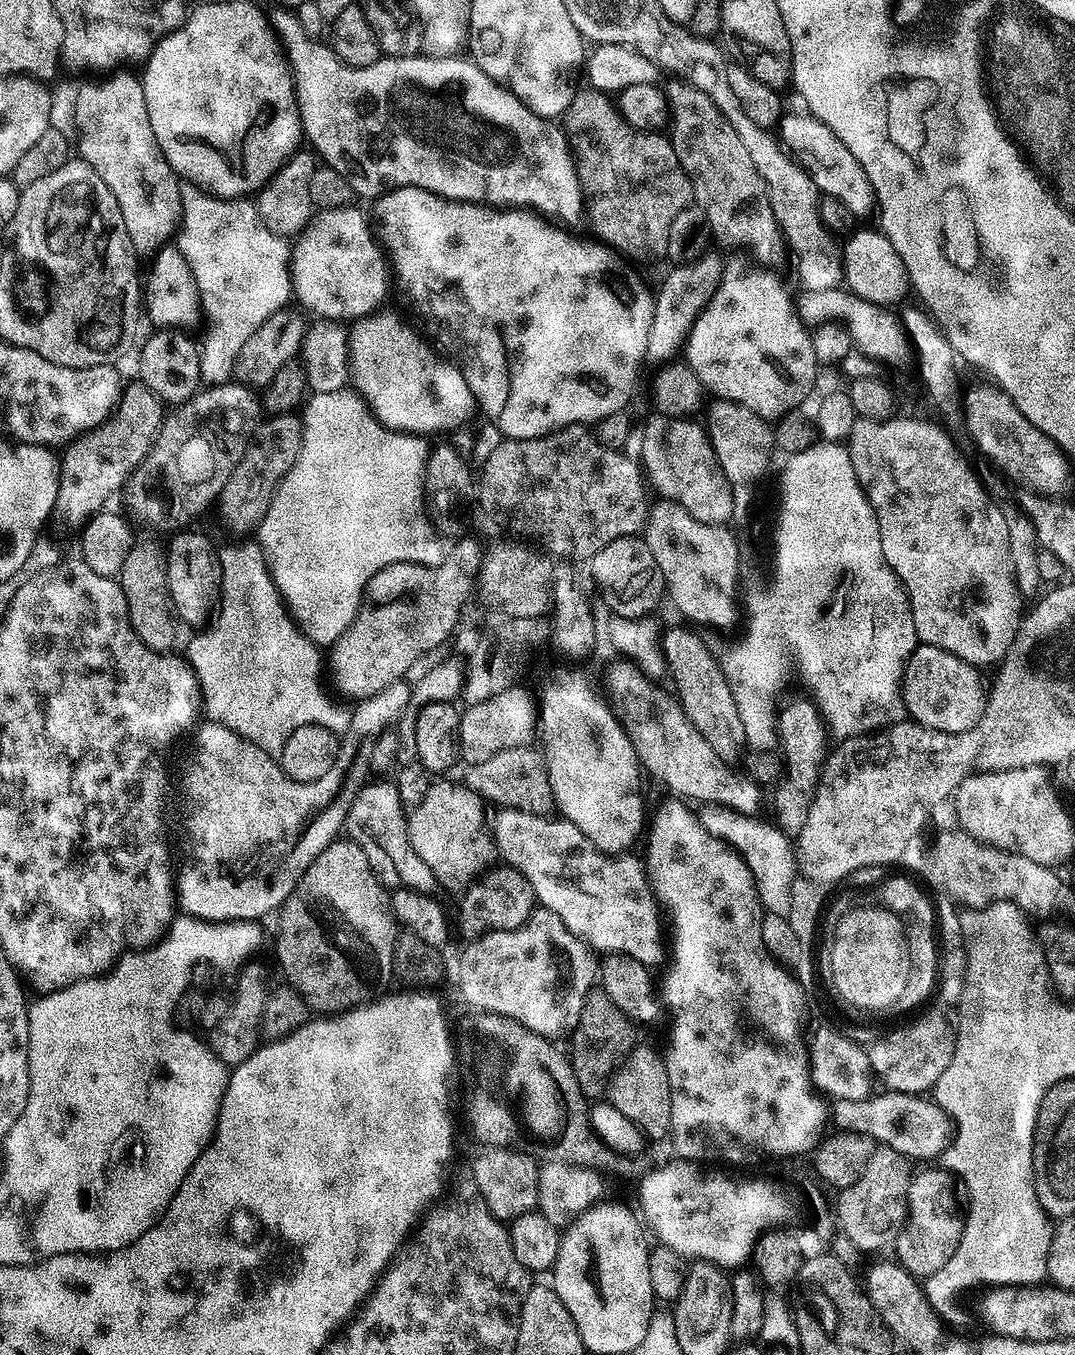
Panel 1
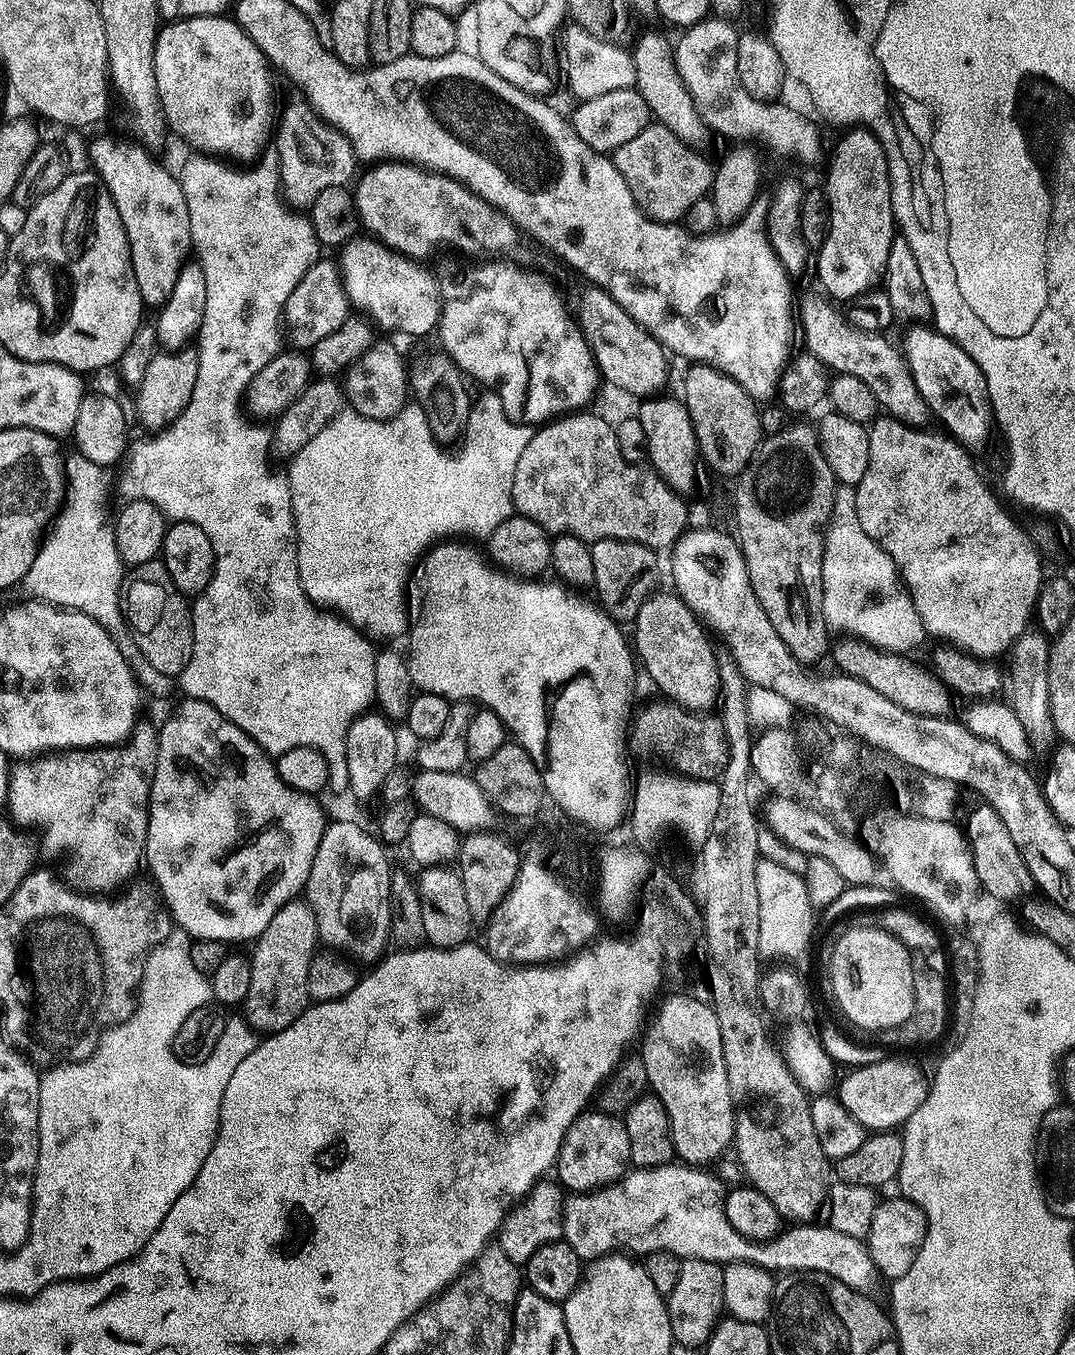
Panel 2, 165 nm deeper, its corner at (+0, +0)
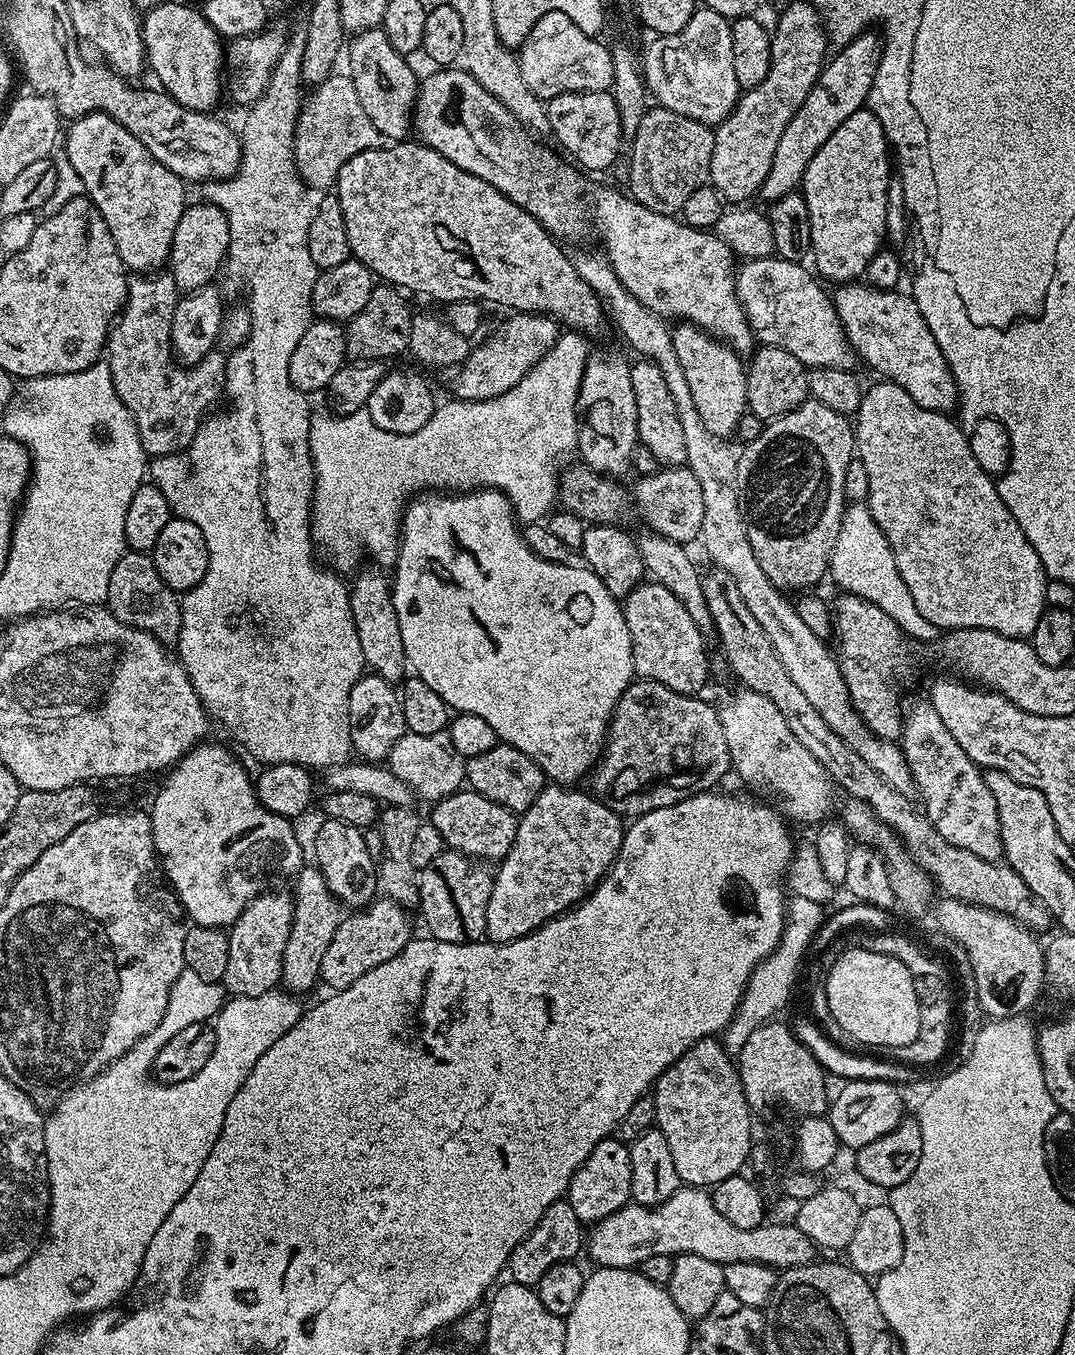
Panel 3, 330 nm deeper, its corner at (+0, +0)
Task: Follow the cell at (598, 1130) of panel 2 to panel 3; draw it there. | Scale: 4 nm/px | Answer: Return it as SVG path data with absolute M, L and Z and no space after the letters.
M606 1138L590 1150L590 1154L580 1163L580 1169L568 1183L566 1199L574 1206L581 1225L597 1224L602 1218L614 1214L632 1200L632 1171L630 1170L629 1145L619 1138Z

